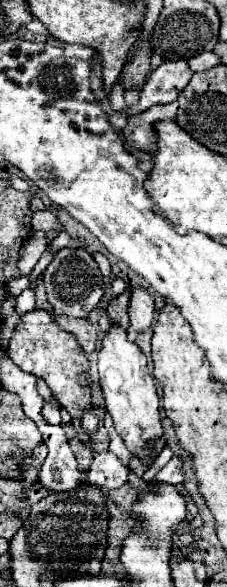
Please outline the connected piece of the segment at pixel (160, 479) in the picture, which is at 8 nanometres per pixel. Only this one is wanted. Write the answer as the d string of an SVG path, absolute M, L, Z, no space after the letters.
M172 457L170 463L158 471L158 475L152 479L152 483L168 483L168 485L180 485L182 483L182 459Z

